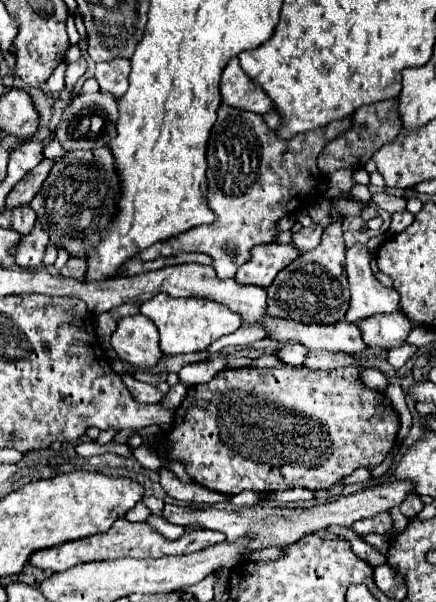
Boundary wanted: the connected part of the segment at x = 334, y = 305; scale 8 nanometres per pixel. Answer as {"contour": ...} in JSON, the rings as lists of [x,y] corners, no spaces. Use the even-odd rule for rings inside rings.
{"contour":[[[343,215],[327,225],[319,247],[301,253],[291,265],[287,265],[267,289],[267,311],[277,319],[293,319],[305,325],[333,325],[345,319],[349,309],[349,283],[345,275],[345,243],[343,243]]]}

